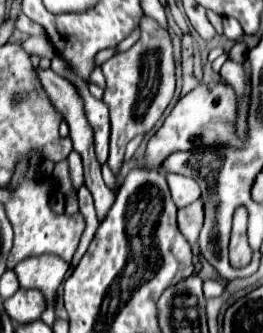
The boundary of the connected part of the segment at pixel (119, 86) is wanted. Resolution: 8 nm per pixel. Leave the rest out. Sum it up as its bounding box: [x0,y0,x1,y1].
[102,16,176,176]

